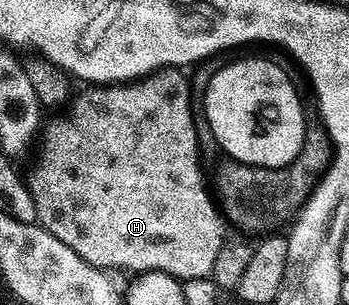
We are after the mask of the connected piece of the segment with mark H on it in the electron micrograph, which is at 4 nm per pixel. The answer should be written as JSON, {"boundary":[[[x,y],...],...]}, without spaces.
{"boundary":[[[169,67],[158,69],[156,72],[140,78],[139,81],[84,87],[80,94],[77,92],[71,98],[70,104],[67,106],[68,114],[65,117],[56,117],[49,125],[47,122],[43,126],[44,149],[37,151],[36,162],[33,163],[32,170],[26,173],[28,190],[34,199],[36,208],[36,221],[95,268],[105,271],[136,269],[132,271],[137,274],[168,273],[171,277],[185,282],[195,277],[208,277],[214,267],[214,259],[218,256],[218,251],[222,251],[222,247],[226,244],[225,218],[222,216],[209,186],[208,189],[204,186],[204,173],[200,170],[200,149],[196,146],[196,121],[192,118],[192,93],[188,90],[187,79],[180,73],[183,72],[179,68]]]}

